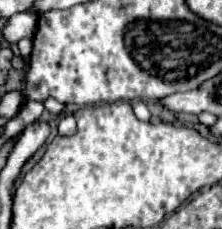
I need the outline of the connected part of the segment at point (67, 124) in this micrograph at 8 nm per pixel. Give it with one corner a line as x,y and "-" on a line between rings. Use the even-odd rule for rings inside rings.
68,114
68,116
64,116
64,118
60,120
60,124
58,124
58,134
60,134
60,136
74,136
74,134
76,134
76,120
74,120
72,114

